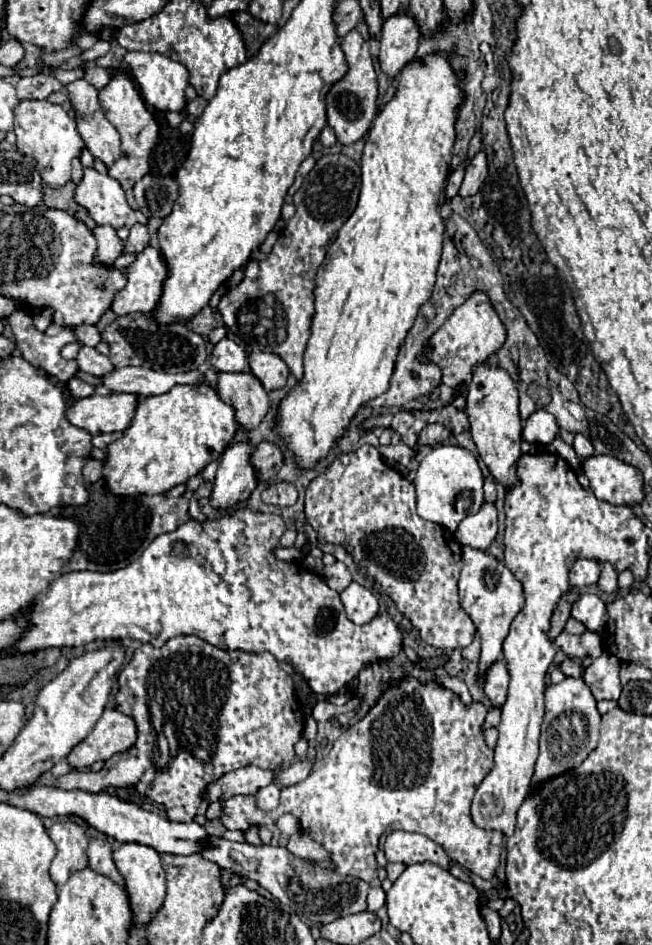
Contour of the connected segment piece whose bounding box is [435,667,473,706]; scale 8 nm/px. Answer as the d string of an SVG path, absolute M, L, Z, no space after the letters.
M441 667L435 669L435 674L439 684L443 684L443 686L445 686L445 688L449 688L451 692L455 692L455 694L461 698L461 702L463 702L465 706L471 706L471 702L473 702L473 700L471 700L471 694L469 694L469 690L467 690L465 682L457 677L450 676Z

